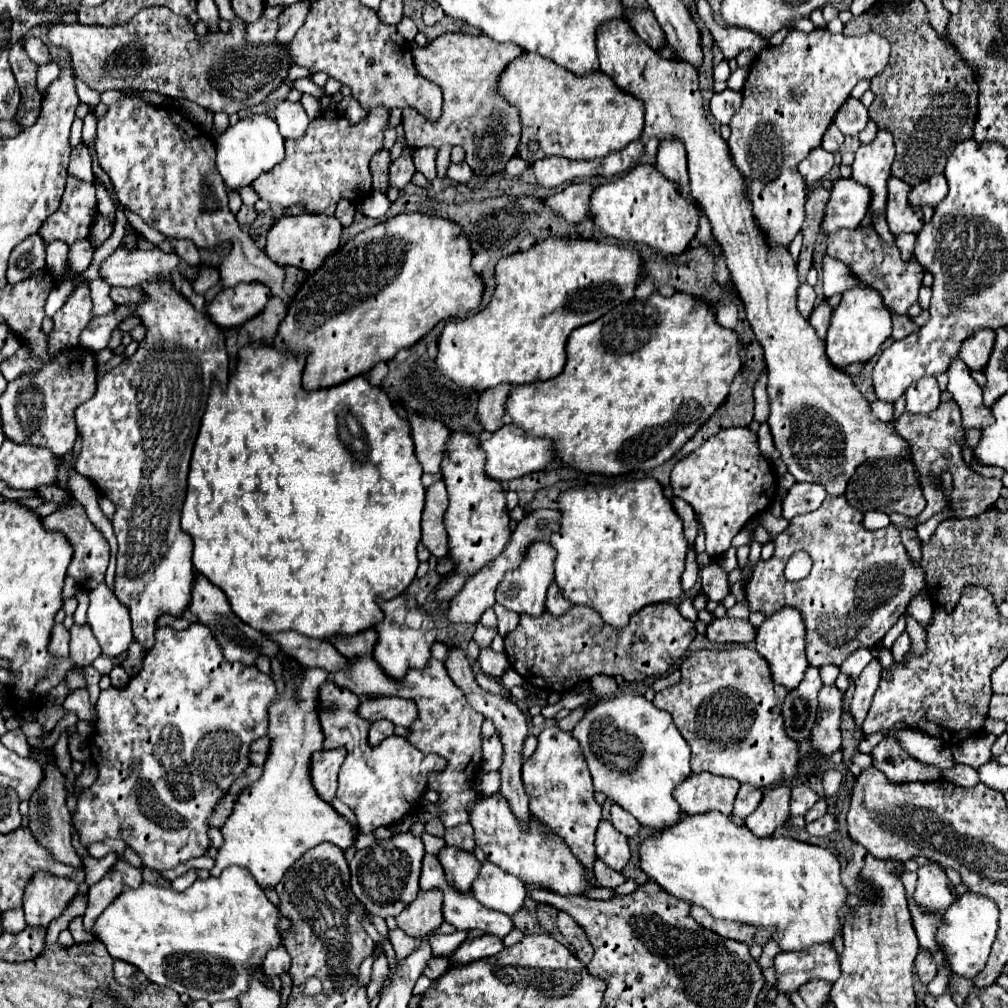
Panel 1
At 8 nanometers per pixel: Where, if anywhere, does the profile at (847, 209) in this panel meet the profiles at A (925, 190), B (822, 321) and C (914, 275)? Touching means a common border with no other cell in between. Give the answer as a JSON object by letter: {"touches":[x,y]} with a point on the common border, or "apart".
{"A":"apart","B":"apart","C":{"touches":[842,230]}}

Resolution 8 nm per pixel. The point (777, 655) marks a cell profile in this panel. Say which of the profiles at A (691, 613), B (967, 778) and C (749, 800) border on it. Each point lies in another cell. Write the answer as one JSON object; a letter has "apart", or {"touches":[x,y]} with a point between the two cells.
{"A":"apart","B":"apart","C":"apart"}

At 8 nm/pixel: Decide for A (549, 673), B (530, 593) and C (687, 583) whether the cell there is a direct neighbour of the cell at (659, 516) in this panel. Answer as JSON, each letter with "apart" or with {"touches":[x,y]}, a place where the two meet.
{"A":{"touches":[631,616]},"B":{"touches":[555,559]},"C":{"touches":[683,571]}}

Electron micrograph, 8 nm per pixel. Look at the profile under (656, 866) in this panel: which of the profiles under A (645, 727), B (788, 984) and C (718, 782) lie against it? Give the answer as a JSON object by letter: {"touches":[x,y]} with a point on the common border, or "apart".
{"A":{"touches":[668,827]},"B":{"touches":[806,950]},"C":{"touches":[711,811]}}

